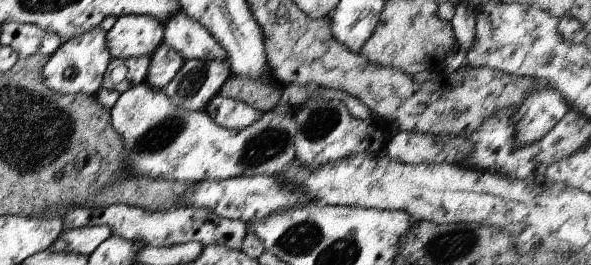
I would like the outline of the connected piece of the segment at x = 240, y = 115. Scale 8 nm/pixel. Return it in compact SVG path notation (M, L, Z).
M218 93L207 102L204 112L220 128L242 130L262 118L262 111L238 100L224 98Z

